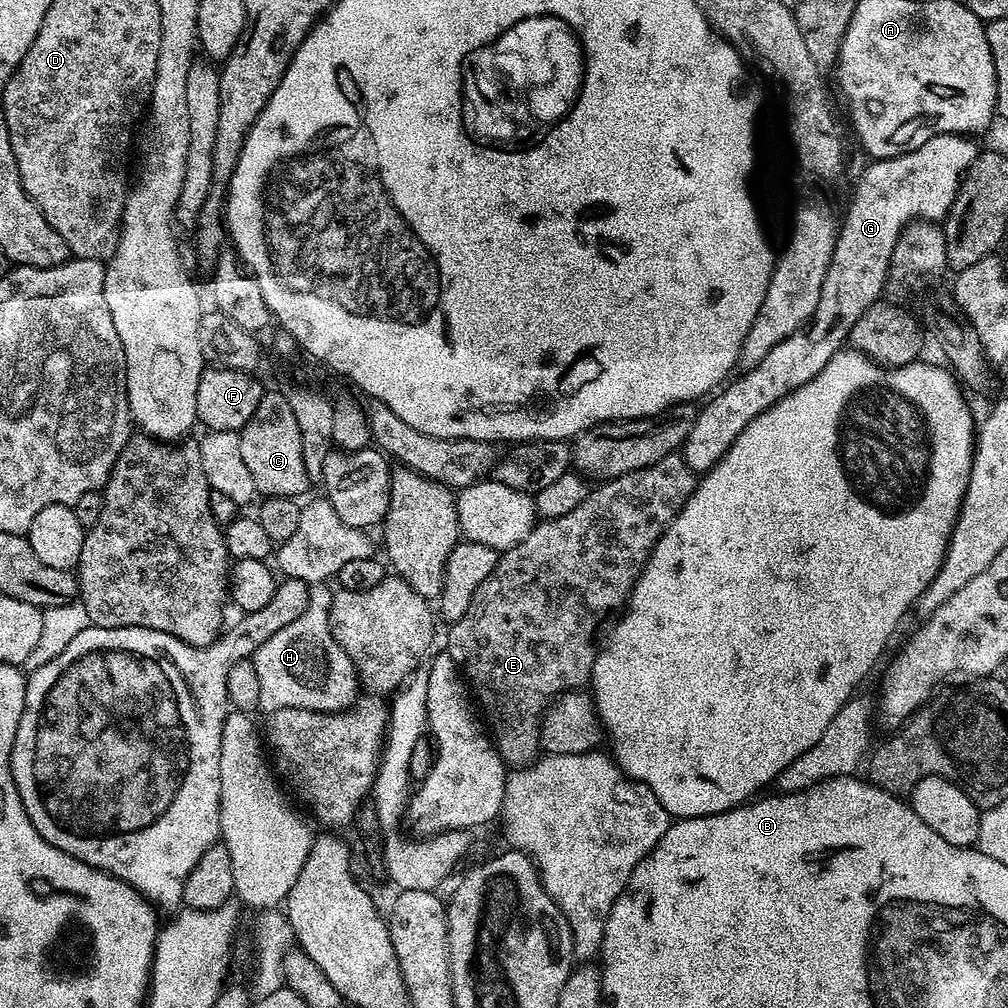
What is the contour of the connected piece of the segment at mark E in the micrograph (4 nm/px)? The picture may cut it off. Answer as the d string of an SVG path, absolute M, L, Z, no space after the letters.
M680 454L662 458L658 462L654 462L654 466L649 468L634 470L630 474L622 474L613 480L597 483L589 491L587 498L578 502L578 506L574 506L574 510L570 510L570 514L562 514L562 518L554 518L553 520L540 520L530 530L530 534L526 534L526 538L522 538L522 542L518 542L518 546L499 553L490 578L486 578L486 582L482 582L482 586L474 594L470 610L449 627L452 629L448 632L446 651L452 655L454 662L460 667L465 681L470 685L471 691L478 697L478 704L482 712L482 707L484 707L485 713L483 712L483 715L489 716L486 724L490 729L490 735L509 769L524 768L537 759L538 753L541 751L540 721L544 715L544 709L563 692L583 689L591 681L592 667L598 651L596 635L599 634L604 619L611 612L617 611L616 613L619 613L627 605L628 597L632 595L632 587L636 584L640 573L643 572L644 563L648 560L648 555L652 553L653 546L656 545L658 538L668 528L668 523L680 513L682 505L692 497L692 492L696 489L697 483L697 473L693 472L690 466L686 466L683 455Z

